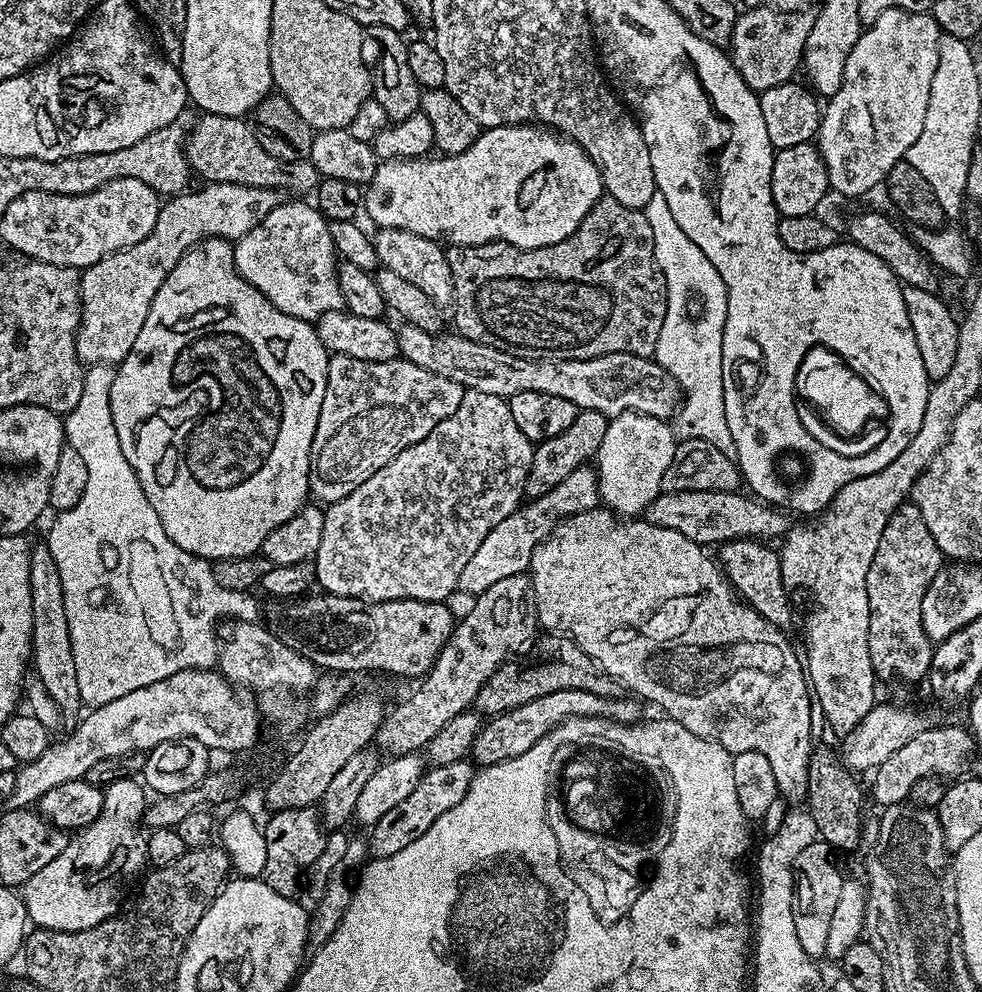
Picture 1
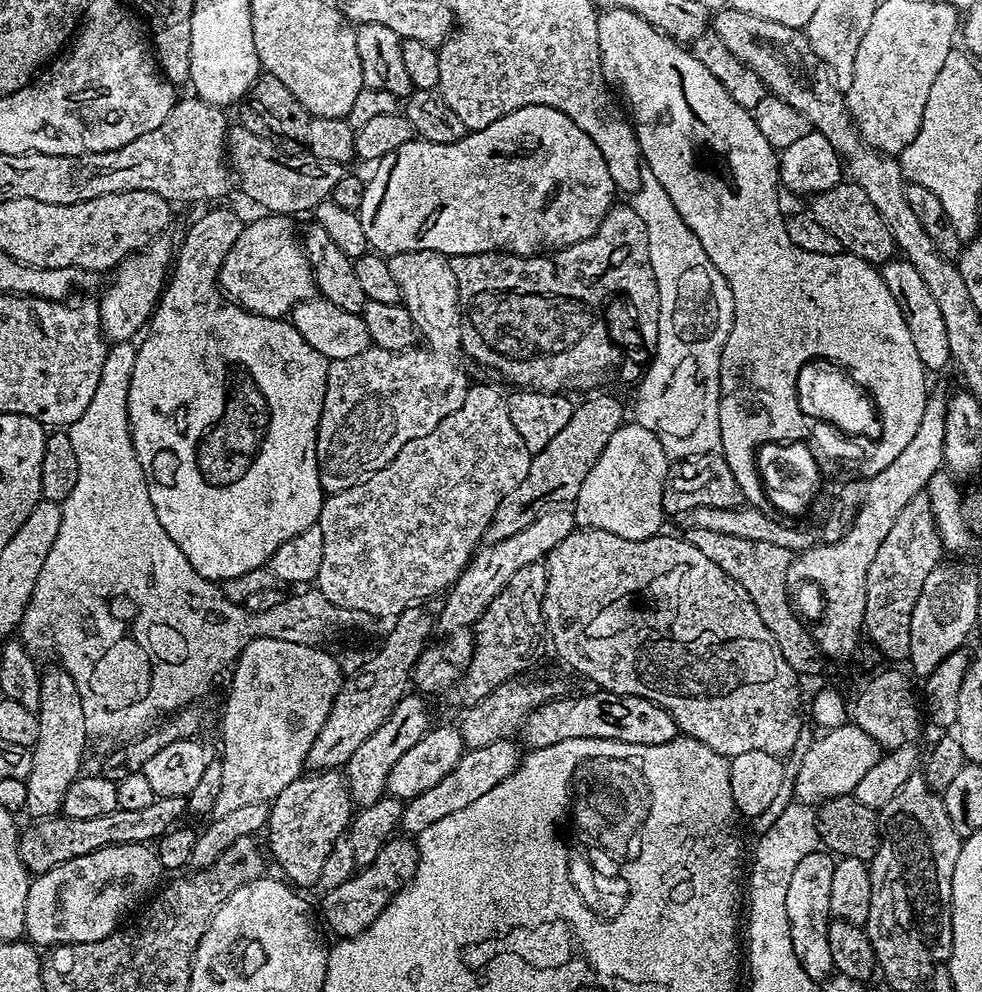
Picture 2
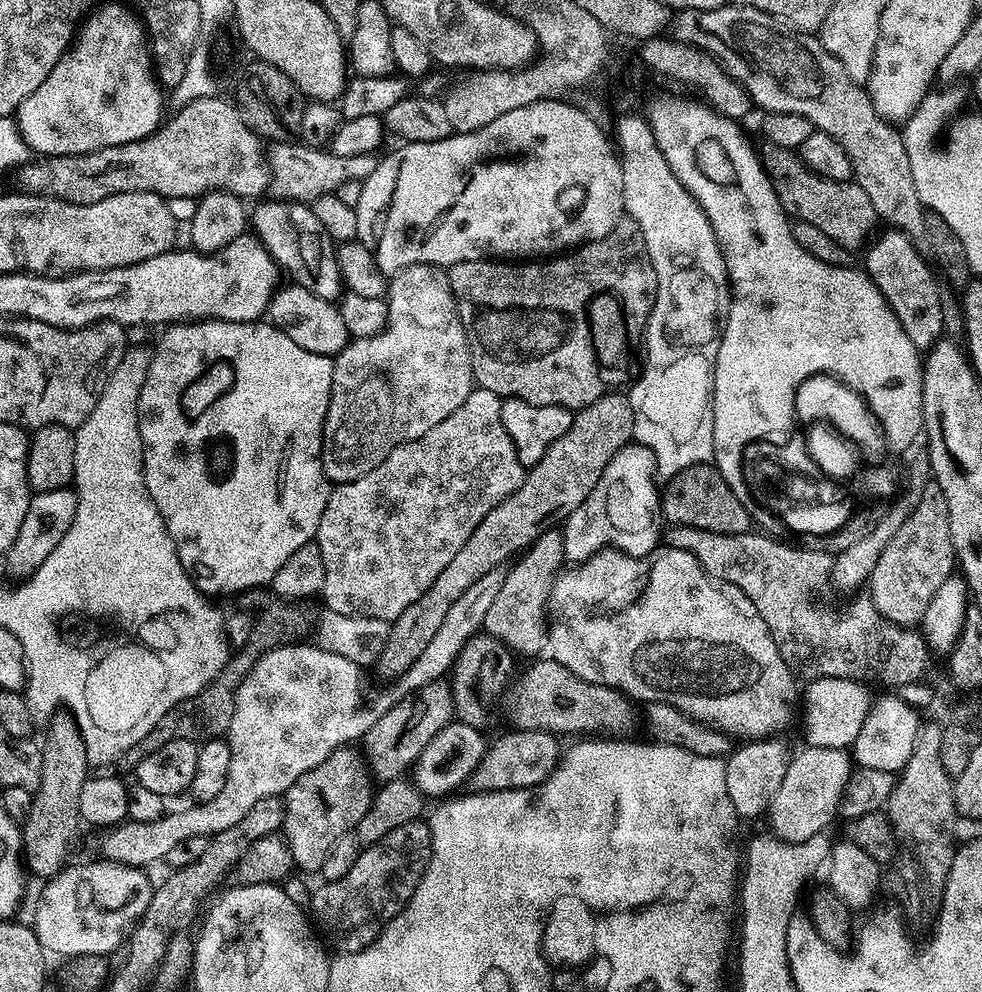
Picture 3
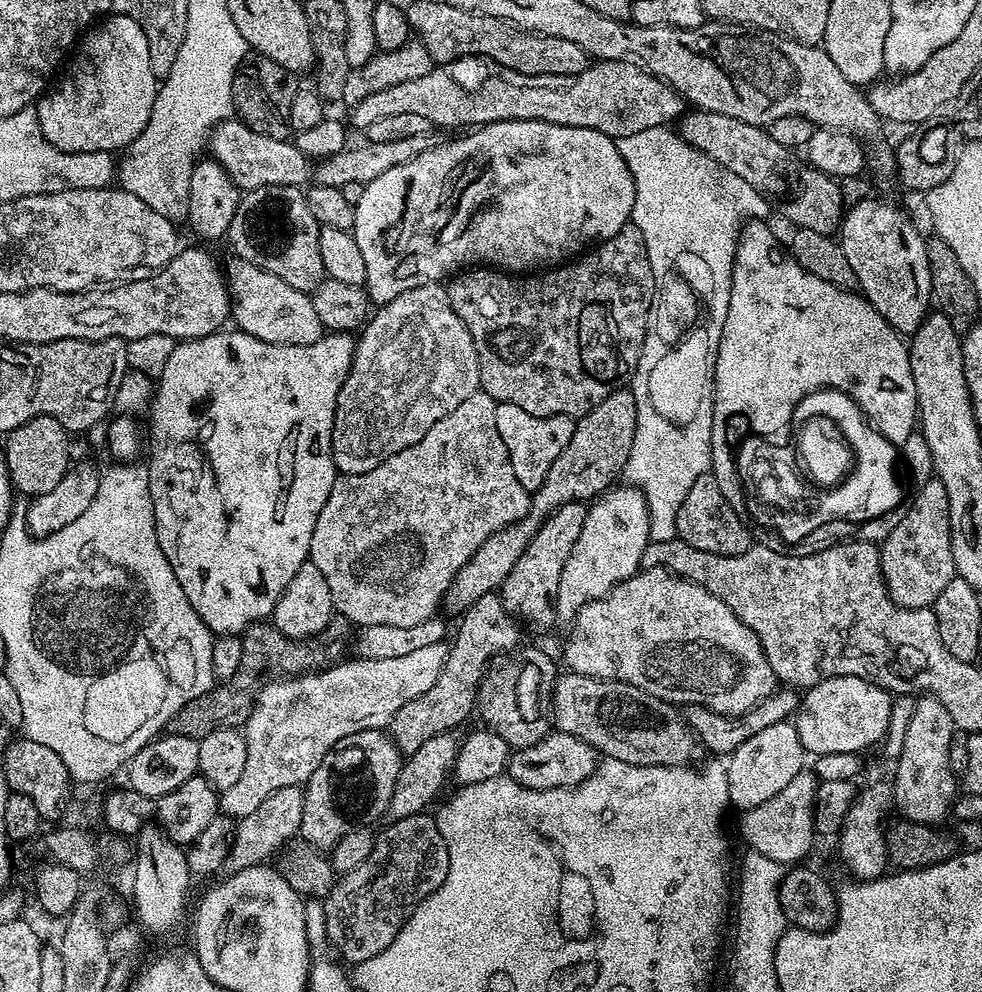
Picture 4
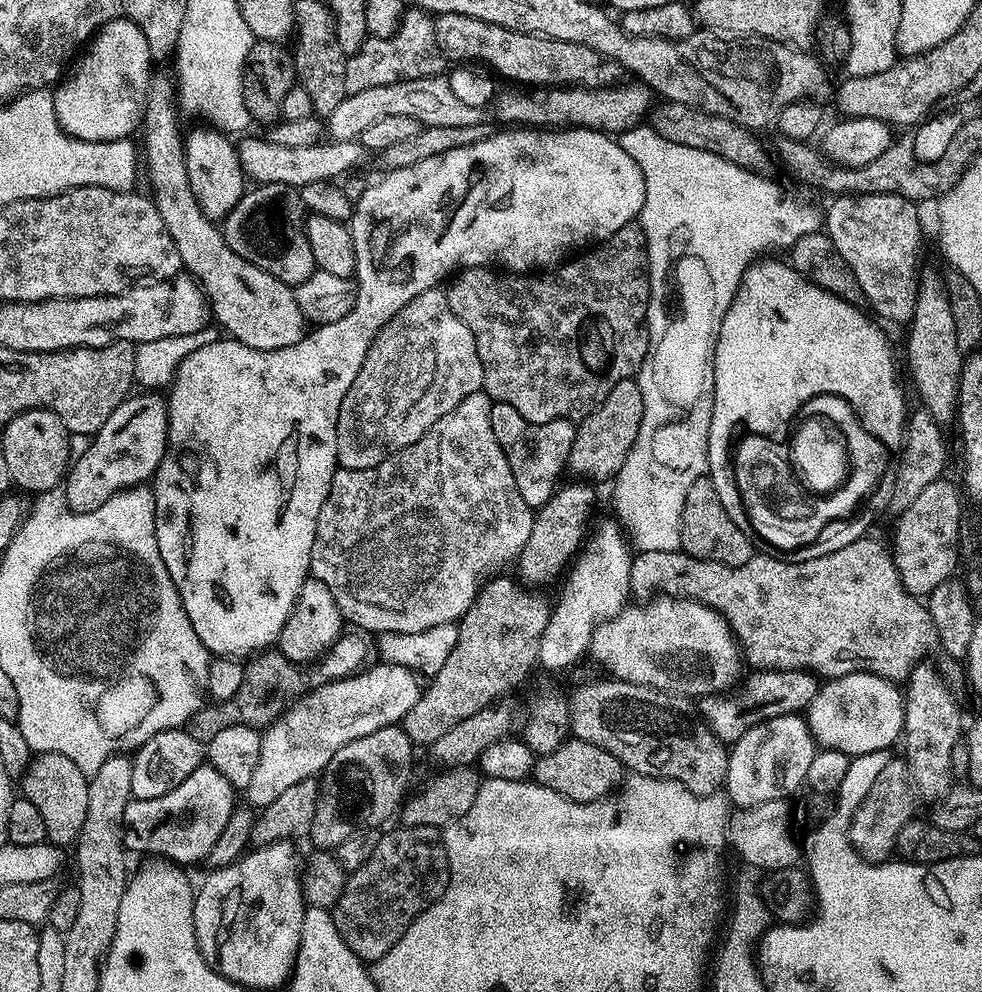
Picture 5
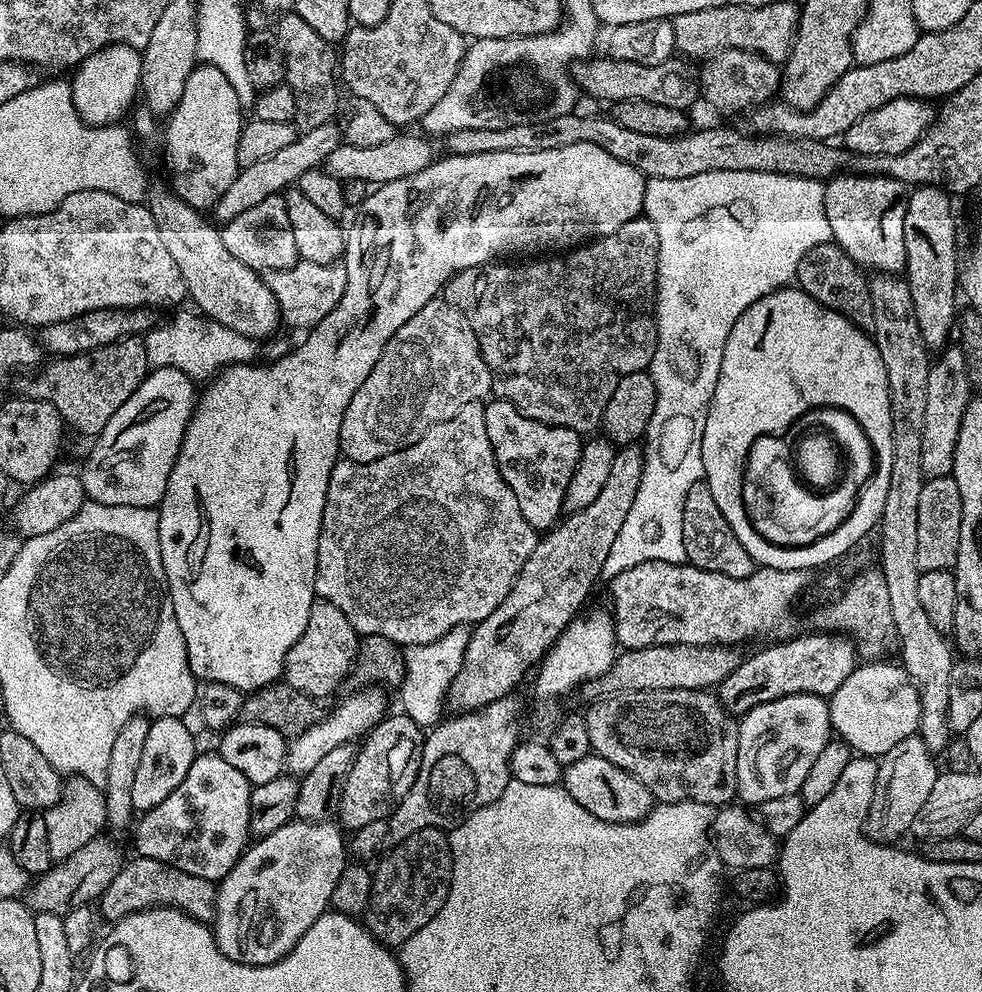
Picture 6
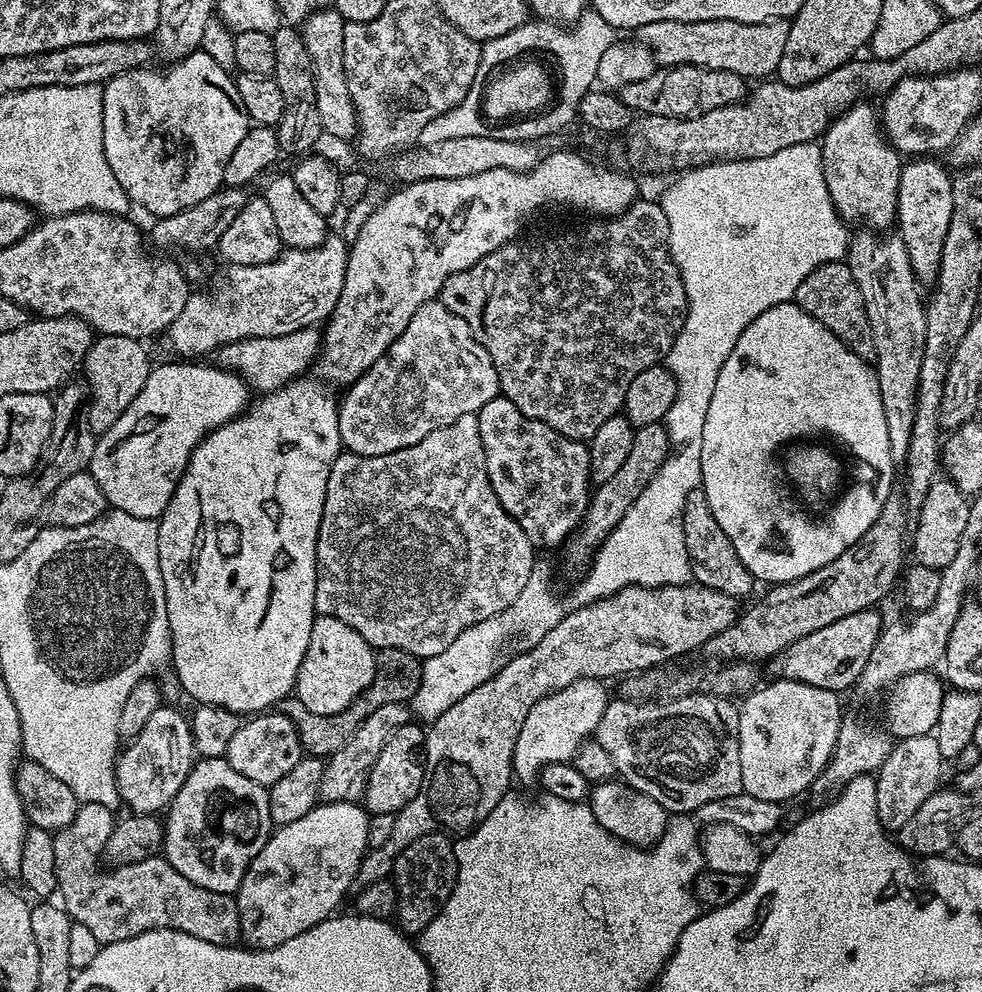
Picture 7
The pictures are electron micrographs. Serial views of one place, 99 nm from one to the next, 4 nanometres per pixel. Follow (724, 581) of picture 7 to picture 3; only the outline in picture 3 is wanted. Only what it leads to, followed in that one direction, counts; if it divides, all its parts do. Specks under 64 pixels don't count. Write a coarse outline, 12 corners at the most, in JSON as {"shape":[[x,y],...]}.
{"shape":[[711,463],[662,488],[669,525],[737,536],[753,527]]}

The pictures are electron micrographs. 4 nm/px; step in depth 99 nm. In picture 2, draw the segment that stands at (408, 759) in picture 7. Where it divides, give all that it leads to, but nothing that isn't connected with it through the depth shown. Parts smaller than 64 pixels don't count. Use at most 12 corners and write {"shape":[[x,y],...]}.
{"shape":[[339,771],[271,801],[266,848],[300,890],[319,885],[354,806]]}

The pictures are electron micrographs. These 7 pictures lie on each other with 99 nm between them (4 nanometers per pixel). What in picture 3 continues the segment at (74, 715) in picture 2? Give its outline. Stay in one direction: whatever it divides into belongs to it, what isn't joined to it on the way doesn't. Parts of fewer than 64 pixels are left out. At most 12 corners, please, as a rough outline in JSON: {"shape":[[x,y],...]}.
{"shape":[[72,713],[42,740],[42,778],[22,822],[22,863],[56,876],[81,827],[90,775]]}

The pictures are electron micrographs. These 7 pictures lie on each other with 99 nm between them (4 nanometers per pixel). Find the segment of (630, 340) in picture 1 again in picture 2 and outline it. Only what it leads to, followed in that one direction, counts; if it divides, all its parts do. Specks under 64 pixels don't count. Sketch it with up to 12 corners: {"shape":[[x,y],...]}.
{"shape":[[617,203],[551,254],[451,257],[463,355],[524,390],[639,373],[660,299]]}

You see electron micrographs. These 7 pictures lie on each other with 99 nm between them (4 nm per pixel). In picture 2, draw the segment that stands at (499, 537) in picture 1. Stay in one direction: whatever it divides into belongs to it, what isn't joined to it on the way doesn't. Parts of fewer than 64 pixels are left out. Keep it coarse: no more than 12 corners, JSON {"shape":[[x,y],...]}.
{"shape":[[553,506],[481,547],[447,589],[439,631],[471,629],[522,566],[576,527]]}

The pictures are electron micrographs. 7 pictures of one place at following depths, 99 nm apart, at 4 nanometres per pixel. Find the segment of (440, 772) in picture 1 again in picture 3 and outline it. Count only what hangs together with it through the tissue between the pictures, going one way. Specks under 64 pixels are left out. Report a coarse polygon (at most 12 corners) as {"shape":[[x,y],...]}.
{"shape":[[511,730],[487,745],[472,792],[535,788],[560,763],[551,732]]}

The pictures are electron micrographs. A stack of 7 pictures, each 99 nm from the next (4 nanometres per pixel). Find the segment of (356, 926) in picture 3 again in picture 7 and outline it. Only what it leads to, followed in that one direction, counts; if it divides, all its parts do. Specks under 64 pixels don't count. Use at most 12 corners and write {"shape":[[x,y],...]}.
{"shape":[[422,835],[392,881],[400,930],[418,936],[457,880],[453,839]]}

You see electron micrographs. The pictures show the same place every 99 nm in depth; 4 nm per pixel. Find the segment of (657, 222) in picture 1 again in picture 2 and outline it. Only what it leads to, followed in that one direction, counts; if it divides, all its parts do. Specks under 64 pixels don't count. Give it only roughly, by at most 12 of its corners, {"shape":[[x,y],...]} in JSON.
{"shape":[[662,182],[646,222],[658,342],[635,423],[673,460],[719,453],[734,298]]}

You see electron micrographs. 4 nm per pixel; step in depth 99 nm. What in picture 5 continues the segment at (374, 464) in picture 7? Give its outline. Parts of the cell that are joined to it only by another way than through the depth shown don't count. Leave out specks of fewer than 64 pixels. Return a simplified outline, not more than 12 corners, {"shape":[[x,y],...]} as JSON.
{"shape":[[492,397],[337,467],[310,576],[349,625],[456,624],[519,557]]}

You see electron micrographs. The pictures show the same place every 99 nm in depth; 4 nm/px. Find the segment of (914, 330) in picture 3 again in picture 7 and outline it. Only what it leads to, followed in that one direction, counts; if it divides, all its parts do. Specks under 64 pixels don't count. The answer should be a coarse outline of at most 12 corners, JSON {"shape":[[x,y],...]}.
{"shape":[[853,104],[819,141],[841,220],[888,230],[902,156]]}

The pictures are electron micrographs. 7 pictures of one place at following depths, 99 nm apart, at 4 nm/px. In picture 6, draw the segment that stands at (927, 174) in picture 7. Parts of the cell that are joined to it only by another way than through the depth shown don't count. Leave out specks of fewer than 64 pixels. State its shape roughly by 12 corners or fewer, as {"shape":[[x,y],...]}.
{"shape":[[942,188],[906,206],[903,275],[930,350],[958,320],[956,216]]}

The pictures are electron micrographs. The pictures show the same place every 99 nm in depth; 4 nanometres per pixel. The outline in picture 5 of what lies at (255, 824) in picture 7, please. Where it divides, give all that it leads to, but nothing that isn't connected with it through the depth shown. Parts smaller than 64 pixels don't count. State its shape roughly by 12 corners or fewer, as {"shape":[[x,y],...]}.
{"shape":[[202,762],[174,790],[132,799],[124,847],[207,861],[238,807]]}

